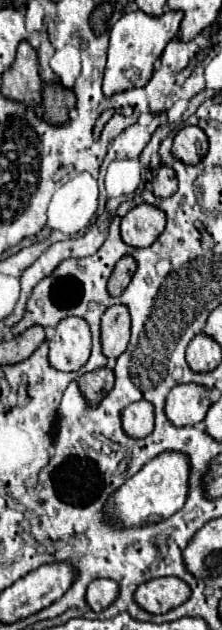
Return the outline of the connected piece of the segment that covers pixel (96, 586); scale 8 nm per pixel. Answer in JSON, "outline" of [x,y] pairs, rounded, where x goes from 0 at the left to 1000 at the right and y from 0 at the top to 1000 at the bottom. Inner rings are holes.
{"outline":[[[428,919],[392,932],[392,960],[446,973],[482,967],[536,944],[536,929],[509,919]]]}

